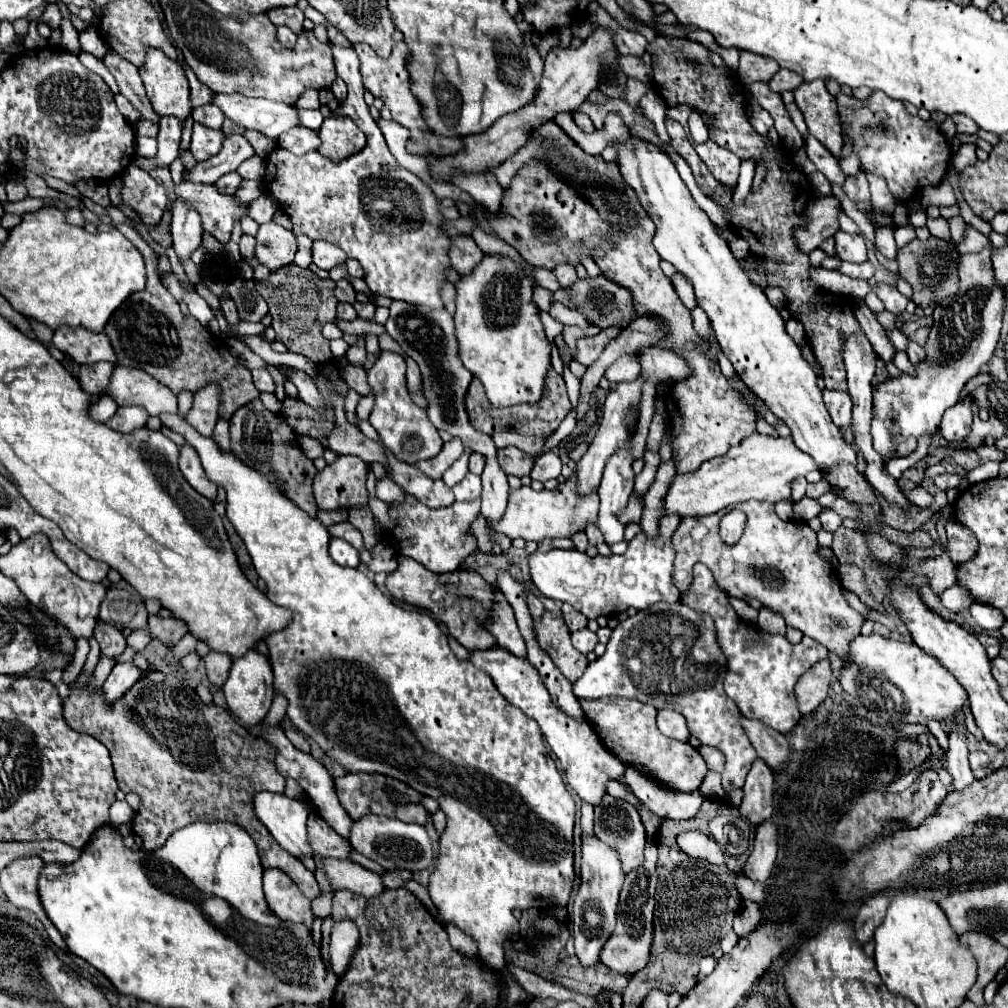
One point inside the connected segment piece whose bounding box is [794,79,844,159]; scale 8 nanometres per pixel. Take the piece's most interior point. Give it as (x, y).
(819, 107)

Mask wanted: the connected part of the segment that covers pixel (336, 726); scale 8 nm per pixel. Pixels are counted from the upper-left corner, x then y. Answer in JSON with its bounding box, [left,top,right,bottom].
[160,415,576,969]

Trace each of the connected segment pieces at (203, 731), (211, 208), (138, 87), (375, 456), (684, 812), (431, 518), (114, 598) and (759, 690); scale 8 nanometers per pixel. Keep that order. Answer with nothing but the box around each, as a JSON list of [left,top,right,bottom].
[[64,671,320,897],[176,183,246,245],[104,49,158,121],[328,394,390,475],[624,769,704,819],[388,495,480,573],[100,589,148,631],[680,563,828,733]]

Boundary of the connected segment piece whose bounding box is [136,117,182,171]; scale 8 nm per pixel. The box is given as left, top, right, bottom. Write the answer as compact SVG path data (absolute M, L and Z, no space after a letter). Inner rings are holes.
M162 117L158 133L158 153L154 157L138 157L136 165L142 165L142 169L148 171L156 167L168 167L178 157L180 133L182 133L182 123L176 117Z

